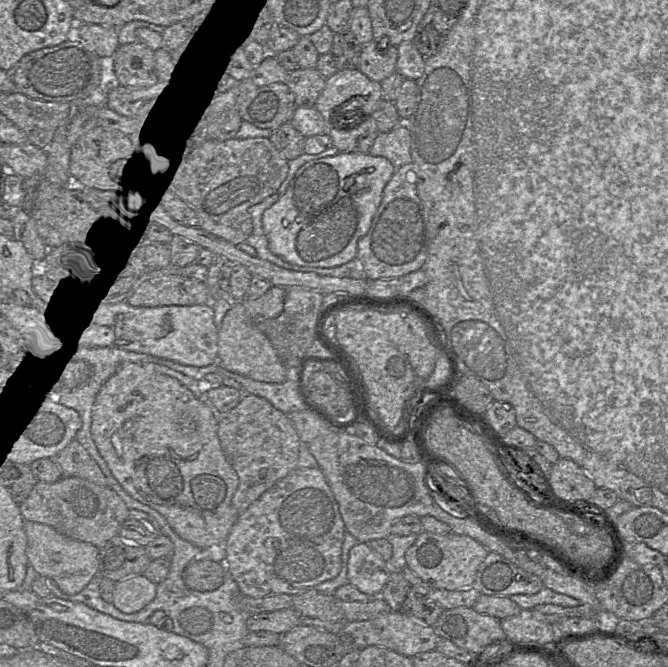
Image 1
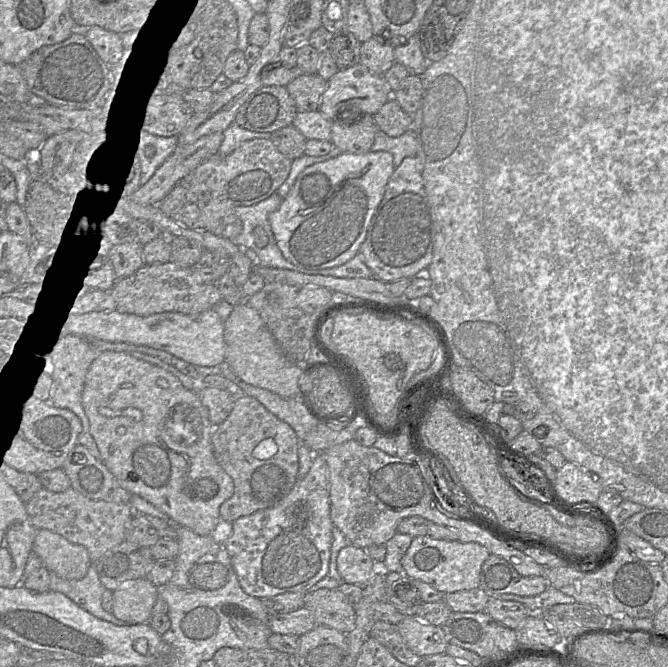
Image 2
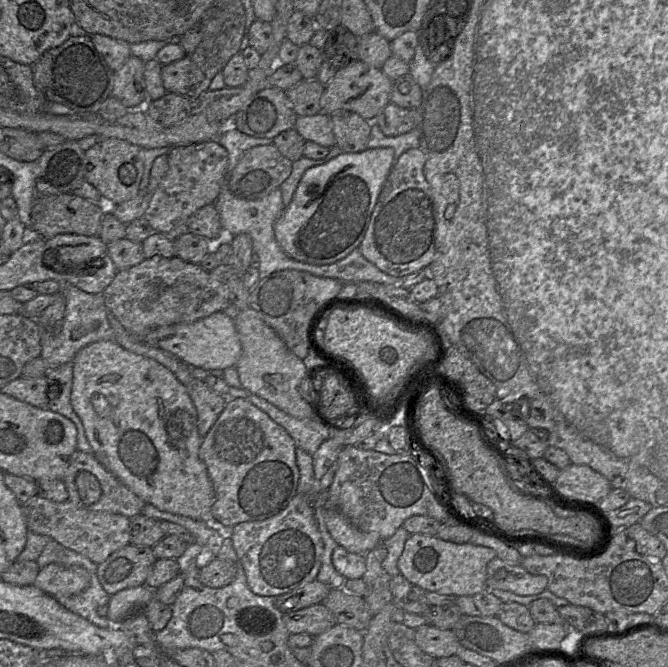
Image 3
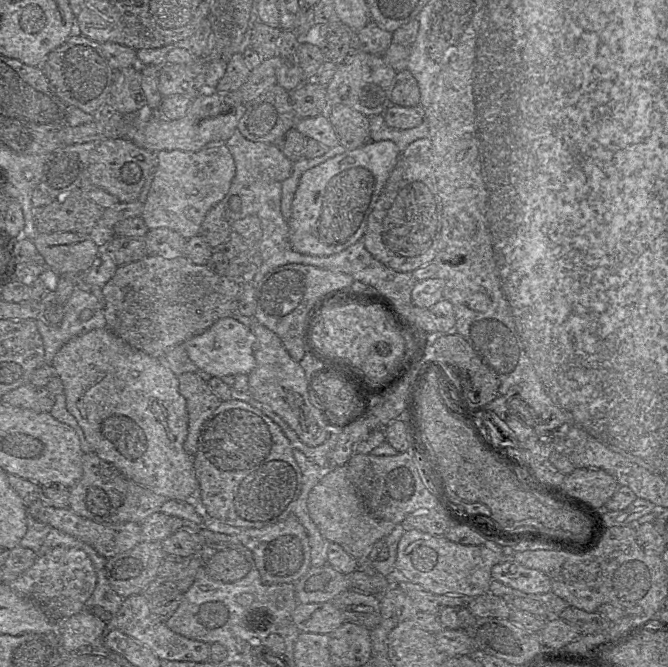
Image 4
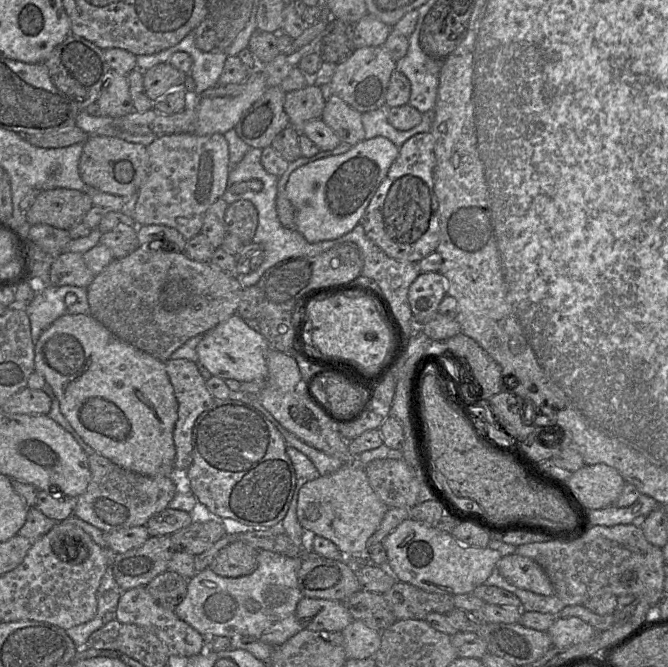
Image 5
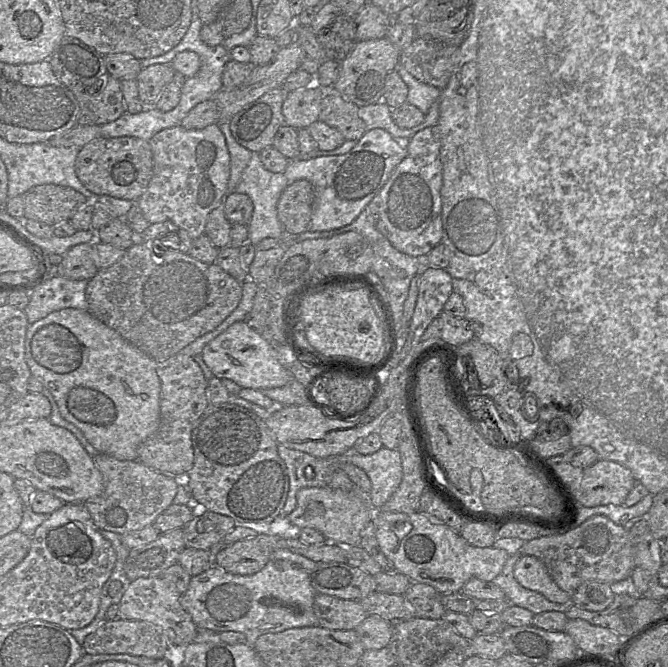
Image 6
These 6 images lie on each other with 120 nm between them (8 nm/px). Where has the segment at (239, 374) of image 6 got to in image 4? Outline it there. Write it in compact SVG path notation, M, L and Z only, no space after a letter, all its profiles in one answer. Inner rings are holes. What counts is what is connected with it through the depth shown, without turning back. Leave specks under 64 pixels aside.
M230 316L217 320L201 334L189 338L184 347L190 360L212 377L248 375L255 367L250 328Z

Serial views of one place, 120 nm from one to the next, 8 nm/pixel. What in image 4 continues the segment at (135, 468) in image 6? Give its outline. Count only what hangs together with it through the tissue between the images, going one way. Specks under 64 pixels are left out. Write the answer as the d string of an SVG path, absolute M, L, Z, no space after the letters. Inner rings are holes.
M94 452L83 454L83 474L69 488L69 508L77 515L101 524L141 523L158 512L166 500L131 481Z

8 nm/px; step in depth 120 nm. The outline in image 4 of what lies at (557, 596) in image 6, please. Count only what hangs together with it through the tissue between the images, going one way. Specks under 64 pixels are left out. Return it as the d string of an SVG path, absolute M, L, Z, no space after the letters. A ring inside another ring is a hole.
M504 559L491 569L492 579L527 594L551 591L549 578L541 571L528 568L514 559Z

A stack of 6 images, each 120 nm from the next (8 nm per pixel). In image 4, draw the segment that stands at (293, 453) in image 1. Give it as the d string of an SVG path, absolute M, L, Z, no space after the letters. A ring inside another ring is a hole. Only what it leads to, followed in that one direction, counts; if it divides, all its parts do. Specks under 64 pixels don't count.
M241 400L221 401L203 423L193 456L204 513L238 528L261 528L287 518L302 485L292 450L282 429L261 411Z

